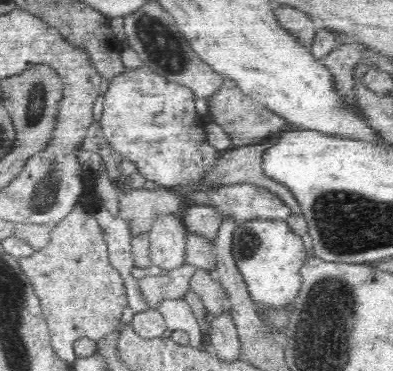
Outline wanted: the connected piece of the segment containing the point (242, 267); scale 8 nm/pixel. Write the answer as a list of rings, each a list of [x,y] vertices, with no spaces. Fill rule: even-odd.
[[[252,218],[240,224],[234,231],[232,254],[236,266],[246,281],[253,303],[265,320],[268,308],[286,308],[294,302],[301,289],[301,268],[311,255],[301,236],[294,234],[284,220],[260,220]]]

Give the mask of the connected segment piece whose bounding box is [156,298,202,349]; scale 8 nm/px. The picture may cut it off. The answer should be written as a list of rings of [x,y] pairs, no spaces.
[[[184,298],[162,300],[156,306],[167,324],[168,331],[183,330],[188,333],[187,343],[194,349],[202,348],[201,330],[191,306]]]

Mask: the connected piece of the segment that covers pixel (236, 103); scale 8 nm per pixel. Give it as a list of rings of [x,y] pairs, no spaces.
[[[225,78],[223,86],[208,98],[208,115],[212,122],[219,124],[233,141],[234,146],[260,144],[272,139],[290,126],[288,120],[258,104],[250,95],[243,93],[234,80]]]

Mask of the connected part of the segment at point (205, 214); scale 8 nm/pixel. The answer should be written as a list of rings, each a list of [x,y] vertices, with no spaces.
[[[194,204],[186,210],[186,215],[181,215],[187,232],[190,234],[201,234],[204,238],[214,241],[220,225],[221,214],[207,204]]]

